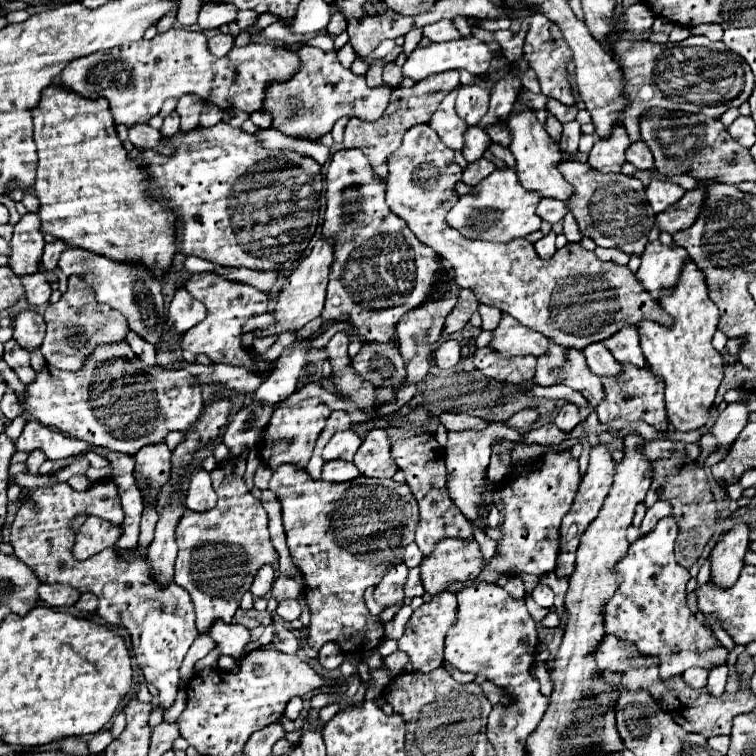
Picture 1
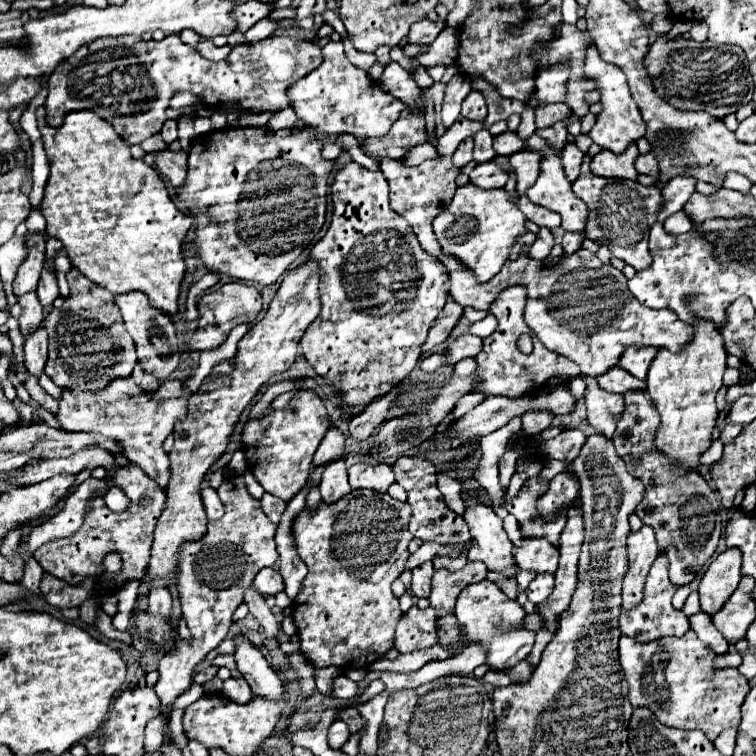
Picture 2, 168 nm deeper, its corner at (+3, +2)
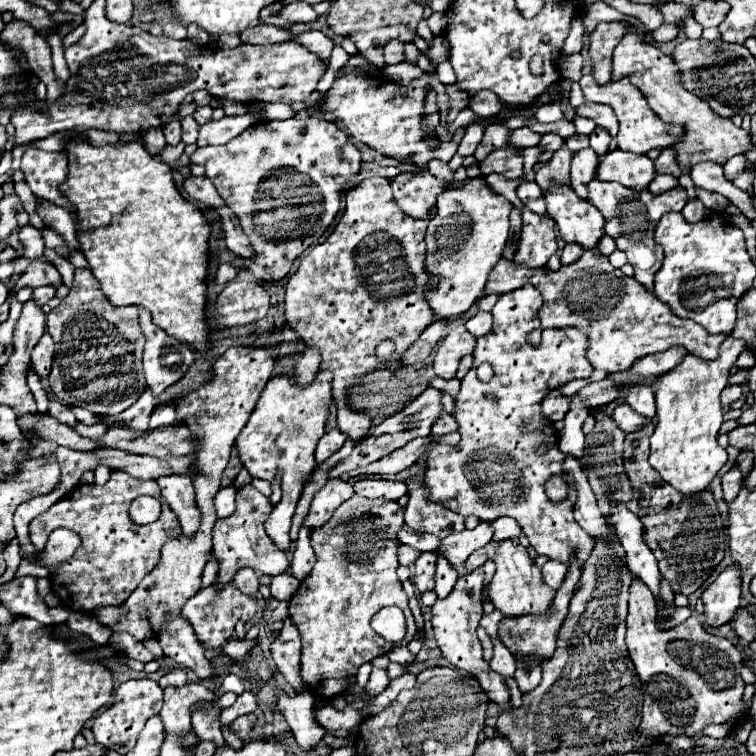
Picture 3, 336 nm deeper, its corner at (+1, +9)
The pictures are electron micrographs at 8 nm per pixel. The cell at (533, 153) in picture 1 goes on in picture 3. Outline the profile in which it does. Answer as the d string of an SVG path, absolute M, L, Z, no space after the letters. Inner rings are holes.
M553 186L545 192L547 214L559 228L559 238L567 244L579 244L583 250L597 248L603 238L605 218L587 200L573 194L571 186Z

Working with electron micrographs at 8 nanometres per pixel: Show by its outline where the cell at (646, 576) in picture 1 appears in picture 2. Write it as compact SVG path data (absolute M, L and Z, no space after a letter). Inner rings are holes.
M659 553L655 563L651 565L647 577L645 577L643 601L629 611L621 611L619 631L627 637L633 637L635 641L653 641L653 639L661 639L661 637L667 637L667 635L683 637L689 631L689 617L683 611L679 611L671 605L671 597L675 595L677 589L679 587L671 585L669 575L667 575L667 555Z

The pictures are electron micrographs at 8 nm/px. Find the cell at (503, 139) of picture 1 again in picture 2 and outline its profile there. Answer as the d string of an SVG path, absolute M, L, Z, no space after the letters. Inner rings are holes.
M505 131L501 135L497 135L493 139L493 147L495 147L495 153L497 155L511 155L515 151L521 151L523 149L523 141L517 137L517 133L513 131Z

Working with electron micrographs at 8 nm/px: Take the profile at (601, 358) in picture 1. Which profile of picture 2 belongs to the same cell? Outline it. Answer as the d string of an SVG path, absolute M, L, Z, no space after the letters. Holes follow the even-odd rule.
M621 367L609 369L607 373L597 377L597 383L611 391L611 393L625 393L629 389L645 389L645 381L639 381L637 377L631 377L631 373L623 371Z

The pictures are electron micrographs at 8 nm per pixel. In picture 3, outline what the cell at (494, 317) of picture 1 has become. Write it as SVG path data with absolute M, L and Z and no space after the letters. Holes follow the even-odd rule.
M477 312L473 318L467 320L465 326L475 338L487 334L491 330L491 312Z

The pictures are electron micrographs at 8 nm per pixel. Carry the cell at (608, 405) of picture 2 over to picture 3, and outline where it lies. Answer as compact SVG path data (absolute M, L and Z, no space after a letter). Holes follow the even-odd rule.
M619 404L619 406L615 408L613 420L615 420L617 426L619 426L623 432L627 432L627 434L629 434L631 430L639 430L639 428L647 422L641 414L633 412L627 404Z

